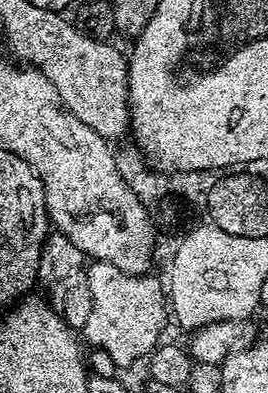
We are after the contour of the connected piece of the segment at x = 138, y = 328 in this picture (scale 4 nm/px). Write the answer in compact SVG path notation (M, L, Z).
M96 260L90 265L95 272L95 292L93 293L93 314L85 327L88 338L105 344L111 360L127 368L139 359L150 357L160 343L163 319L168 319L169 308L165 303L165 288L151 276L130 276L117 270L117 266Z

